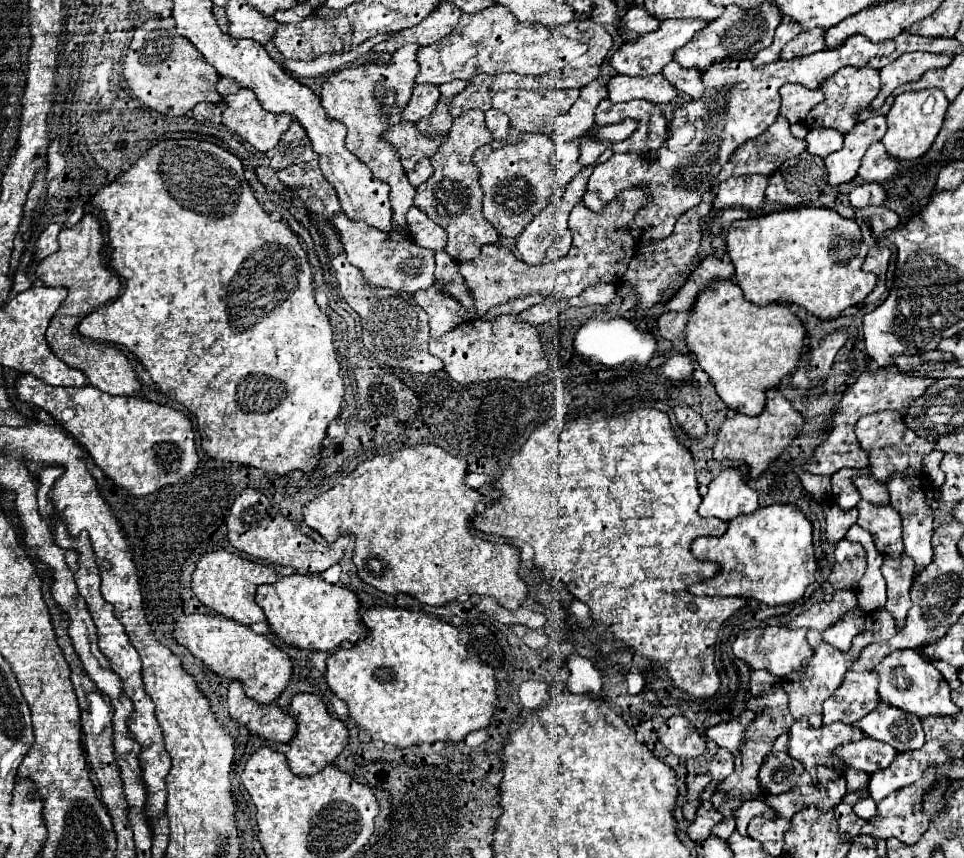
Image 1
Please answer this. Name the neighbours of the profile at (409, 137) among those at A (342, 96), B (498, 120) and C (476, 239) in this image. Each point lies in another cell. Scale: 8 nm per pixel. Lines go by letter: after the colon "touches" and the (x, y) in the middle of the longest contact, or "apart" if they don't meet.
A: touches (397, 154)
B: apart
C: touches (431, 164)

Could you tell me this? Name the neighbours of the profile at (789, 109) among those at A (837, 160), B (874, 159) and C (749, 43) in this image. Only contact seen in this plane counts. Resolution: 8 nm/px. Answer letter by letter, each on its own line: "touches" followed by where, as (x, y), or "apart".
A: apart
B: apart
C: apart

